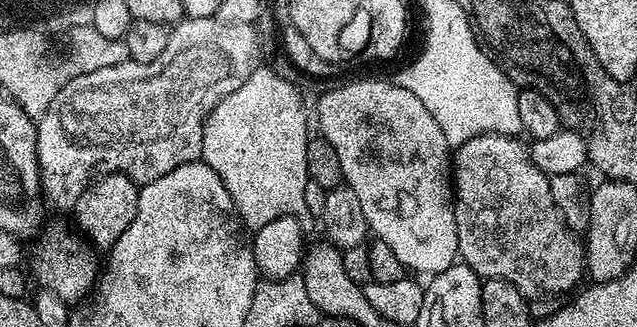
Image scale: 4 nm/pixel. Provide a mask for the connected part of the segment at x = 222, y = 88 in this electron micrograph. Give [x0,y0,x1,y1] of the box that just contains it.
[35,17,260,212]

